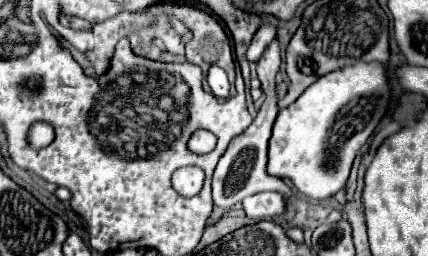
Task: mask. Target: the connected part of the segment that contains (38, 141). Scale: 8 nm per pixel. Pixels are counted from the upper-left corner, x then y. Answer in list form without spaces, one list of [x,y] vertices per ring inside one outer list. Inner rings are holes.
[[[44,121],[32,123],[28,129],[28,143],[32,149],[44,149],[54,141],[54,127]]]

